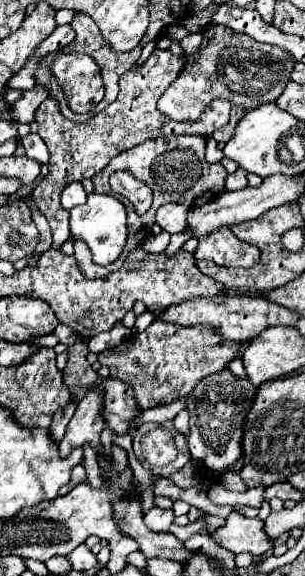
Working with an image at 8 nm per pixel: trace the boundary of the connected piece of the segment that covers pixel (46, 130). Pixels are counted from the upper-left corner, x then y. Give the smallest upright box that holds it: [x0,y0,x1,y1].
[32,49,230,249]

